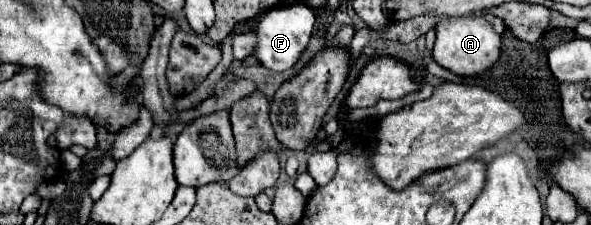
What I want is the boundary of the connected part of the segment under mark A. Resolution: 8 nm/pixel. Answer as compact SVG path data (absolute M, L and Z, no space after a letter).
M463 17L463 19L449 19L443 25L437 25L437 41L433 47L433 59L463 77L479 75L487 71L499 59L501 37L493 31L493 27L485 21L485 17Z

